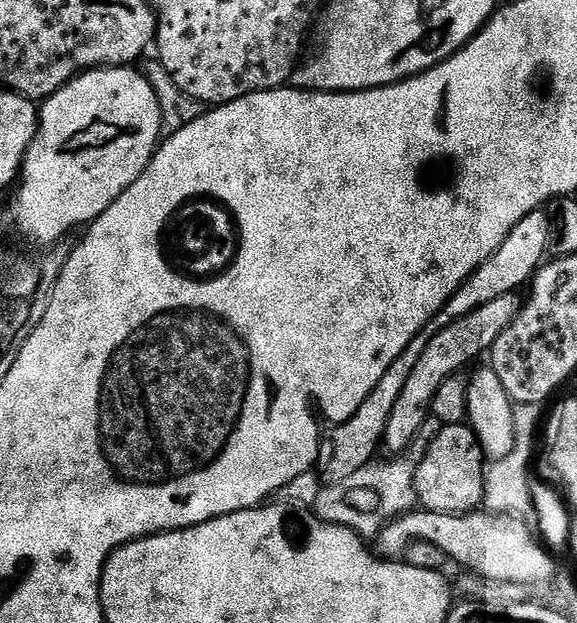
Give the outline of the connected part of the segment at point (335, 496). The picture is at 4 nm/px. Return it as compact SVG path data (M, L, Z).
M421 433L403 455L385 458L385 463L373 461L358 469L358 473L346 477L346 481L321 486L310 507L311 514L324 523L349 527L361 537L375 537L386 524L407 515L417 506L416 470L429 442L429 436Z

